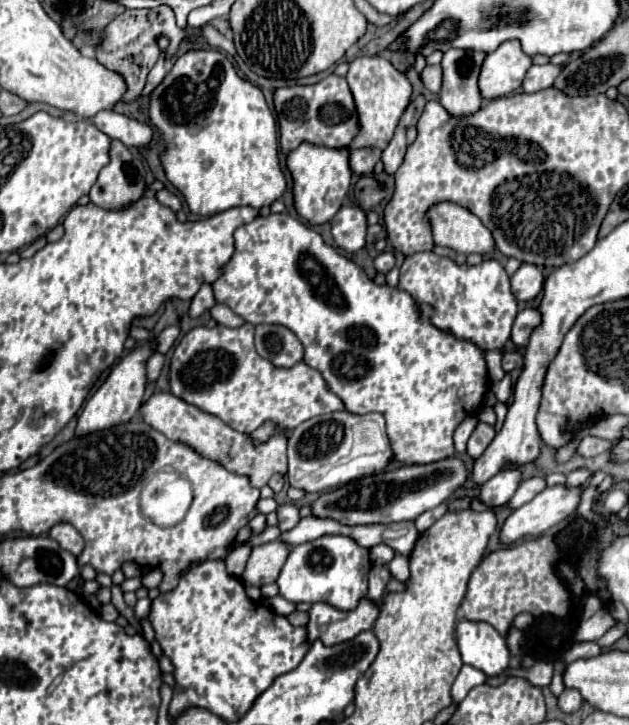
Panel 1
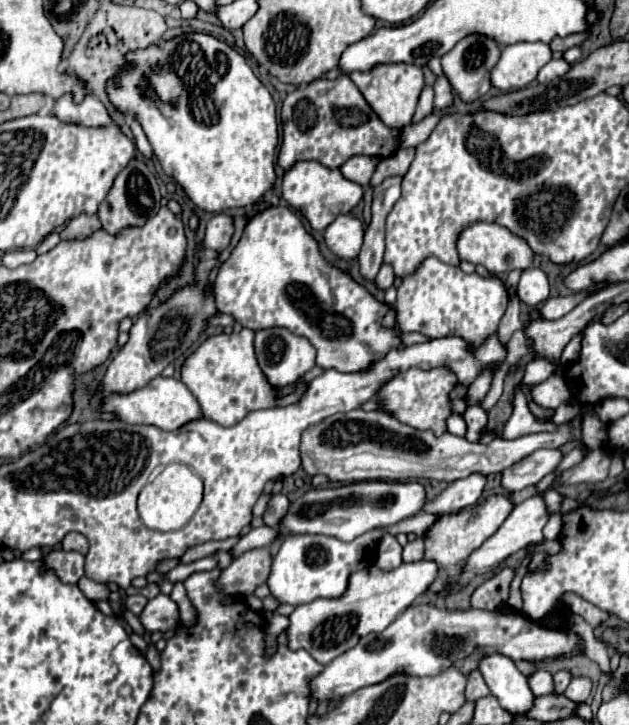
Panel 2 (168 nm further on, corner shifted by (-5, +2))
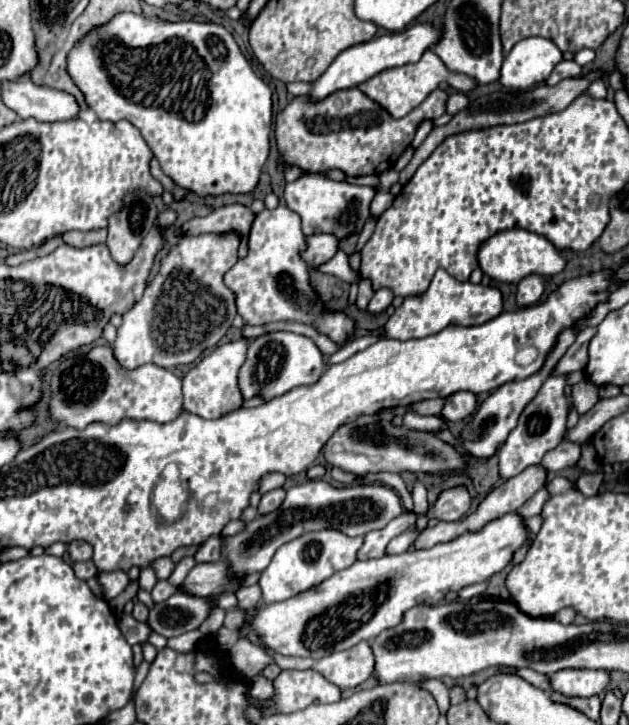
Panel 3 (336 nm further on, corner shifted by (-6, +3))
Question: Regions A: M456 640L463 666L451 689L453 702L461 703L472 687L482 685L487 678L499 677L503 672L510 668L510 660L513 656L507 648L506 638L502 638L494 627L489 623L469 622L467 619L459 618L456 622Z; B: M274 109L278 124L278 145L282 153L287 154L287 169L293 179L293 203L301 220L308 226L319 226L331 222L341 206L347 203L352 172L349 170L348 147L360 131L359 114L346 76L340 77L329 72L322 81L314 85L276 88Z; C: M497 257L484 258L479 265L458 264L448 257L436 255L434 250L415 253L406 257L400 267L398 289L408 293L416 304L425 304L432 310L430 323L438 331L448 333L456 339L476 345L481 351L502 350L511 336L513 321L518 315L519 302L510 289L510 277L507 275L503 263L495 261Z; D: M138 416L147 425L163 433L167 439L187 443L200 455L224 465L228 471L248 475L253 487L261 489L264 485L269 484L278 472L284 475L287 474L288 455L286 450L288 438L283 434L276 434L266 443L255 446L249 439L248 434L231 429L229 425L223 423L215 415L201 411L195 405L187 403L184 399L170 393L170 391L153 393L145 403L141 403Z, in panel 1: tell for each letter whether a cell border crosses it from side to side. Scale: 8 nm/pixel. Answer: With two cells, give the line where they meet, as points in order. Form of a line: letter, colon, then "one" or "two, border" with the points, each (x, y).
A: two, border (464, 664), (474, 666), (487, 677)
B: two, border (347, 148), (328, 148), (309, 142), (301, 142), (287, 155)
C: one
D: one

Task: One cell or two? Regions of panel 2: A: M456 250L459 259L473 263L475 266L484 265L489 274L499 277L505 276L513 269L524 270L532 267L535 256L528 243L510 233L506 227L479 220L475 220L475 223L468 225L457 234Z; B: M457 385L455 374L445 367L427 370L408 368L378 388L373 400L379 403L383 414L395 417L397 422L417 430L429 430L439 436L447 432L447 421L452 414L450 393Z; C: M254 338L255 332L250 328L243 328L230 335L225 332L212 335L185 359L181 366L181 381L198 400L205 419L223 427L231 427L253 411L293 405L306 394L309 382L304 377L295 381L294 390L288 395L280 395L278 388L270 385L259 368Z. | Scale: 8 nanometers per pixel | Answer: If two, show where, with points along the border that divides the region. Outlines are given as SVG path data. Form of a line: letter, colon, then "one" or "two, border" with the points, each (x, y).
A: one
B: one
C: one

